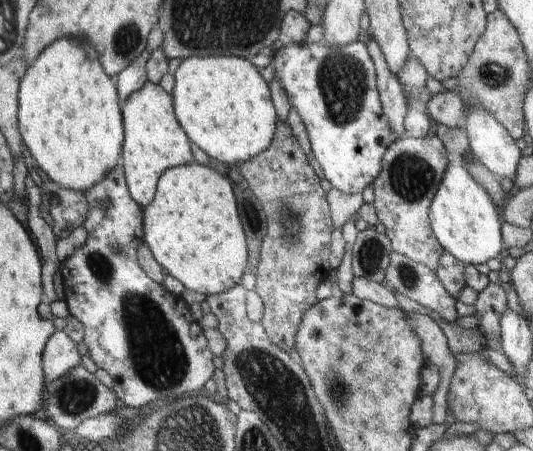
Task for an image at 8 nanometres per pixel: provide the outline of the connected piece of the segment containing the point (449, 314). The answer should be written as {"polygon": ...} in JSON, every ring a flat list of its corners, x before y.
{"polygon":[[391,251,385,280,391,289,438,312,447,323,460,322,455,309,457,300,427,266]]}

